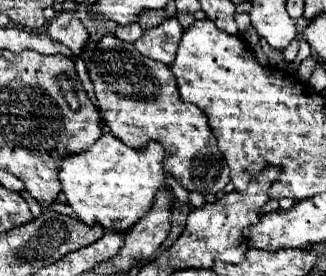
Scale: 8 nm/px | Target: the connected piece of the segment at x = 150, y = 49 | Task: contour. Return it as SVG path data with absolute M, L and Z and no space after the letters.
M170 18L170 20L164 20L158 28L146 30L142 38L134 42L134 46L146 58L164 62L168 66L176 58L180 36L182 36L182 26L178 24L176 18Z

